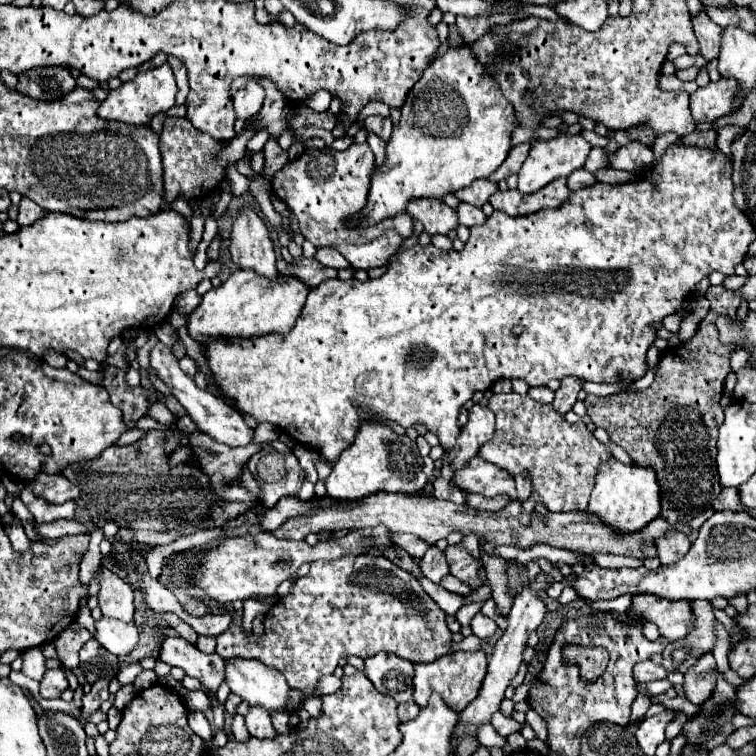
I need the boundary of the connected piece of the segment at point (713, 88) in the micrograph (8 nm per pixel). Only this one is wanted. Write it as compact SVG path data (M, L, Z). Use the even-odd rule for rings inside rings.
M719 79L717 83L709 83L699 87L689 95L691 115L697 123L713 123L717 117L731 113L731 99L735 95L735 81Z

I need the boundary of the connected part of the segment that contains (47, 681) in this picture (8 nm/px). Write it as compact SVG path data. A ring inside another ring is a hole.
M47 669L45 677L41 681L39 693L41 693L43 699L57 699L57 697L61 697L61 693L67 687L69 687L69 683L67 683L67 679L65 679L61 669Z

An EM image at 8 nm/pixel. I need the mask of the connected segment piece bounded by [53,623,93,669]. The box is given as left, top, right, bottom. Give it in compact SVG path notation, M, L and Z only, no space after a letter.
M71 623L65 631L59 633L59 637L55 637L53 645L57 649L57 655L61 659L61 663L69 669L75 669L79 665L79 649L91 639L93 635L85 629L79 627L77 623Z

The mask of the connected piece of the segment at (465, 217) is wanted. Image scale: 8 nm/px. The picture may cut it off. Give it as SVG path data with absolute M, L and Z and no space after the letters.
M461 203L461 207L457 207L457 217L459 223L465 227L473 227L473 225L481 225L485 223L485 213L479 207L473 207L469 203Z

